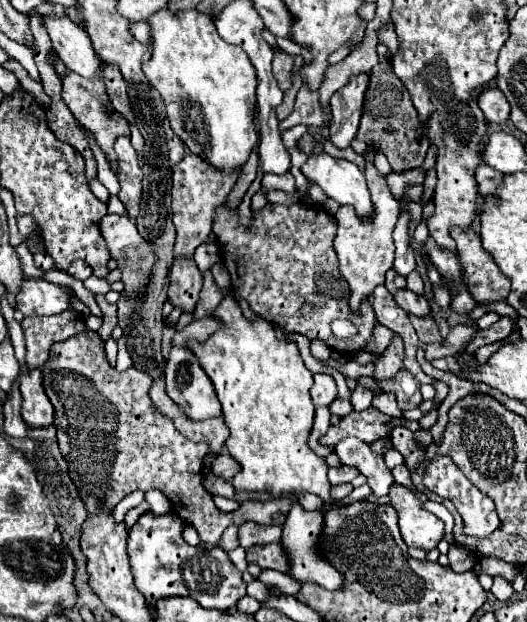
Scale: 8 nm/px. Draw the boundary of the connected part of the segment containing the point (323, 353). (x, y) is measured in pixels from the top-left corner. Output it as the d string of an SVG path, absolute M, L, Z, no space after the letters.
M311 340L311 356L319 362L325 362L331 358L331 350L321 344L321 340Z

